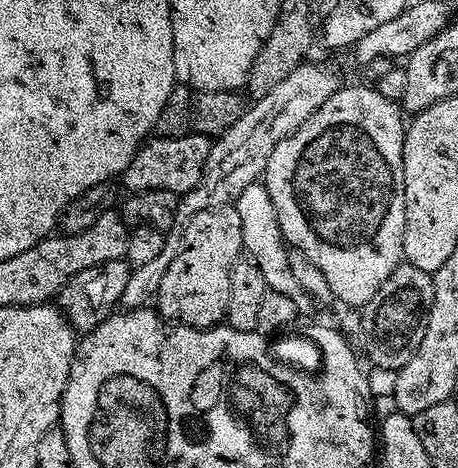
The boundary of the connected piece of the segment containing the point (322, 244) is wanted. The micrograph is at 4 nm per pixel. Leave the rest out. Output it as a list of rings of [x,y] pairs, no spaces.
[[[352,85],[341,87],[337,93],[330,95],[314,115],[288,137],[282,139],[270,155],[262,176],[262,183],[270,191],[270,199],[274,199],[274,211],[278,211],[278,227],[282,227],[282,235],[289,246],[298,248],[322,275],[326,275],[326,283],[330,283],[330,291],[333,298],[344,307],[362,307],[386,283],[390,271],[398,267],[404,261],[404,248],[402,247],[402,235],[406,223],[406,195],[404,194],[404,168],[402,167],[402,147],[404,146],[404,131],[406,128],[405,118],[402,116],[402,109],[397,102],[386,99],[376,90],[375,87],[368,89],[364,85]]]

